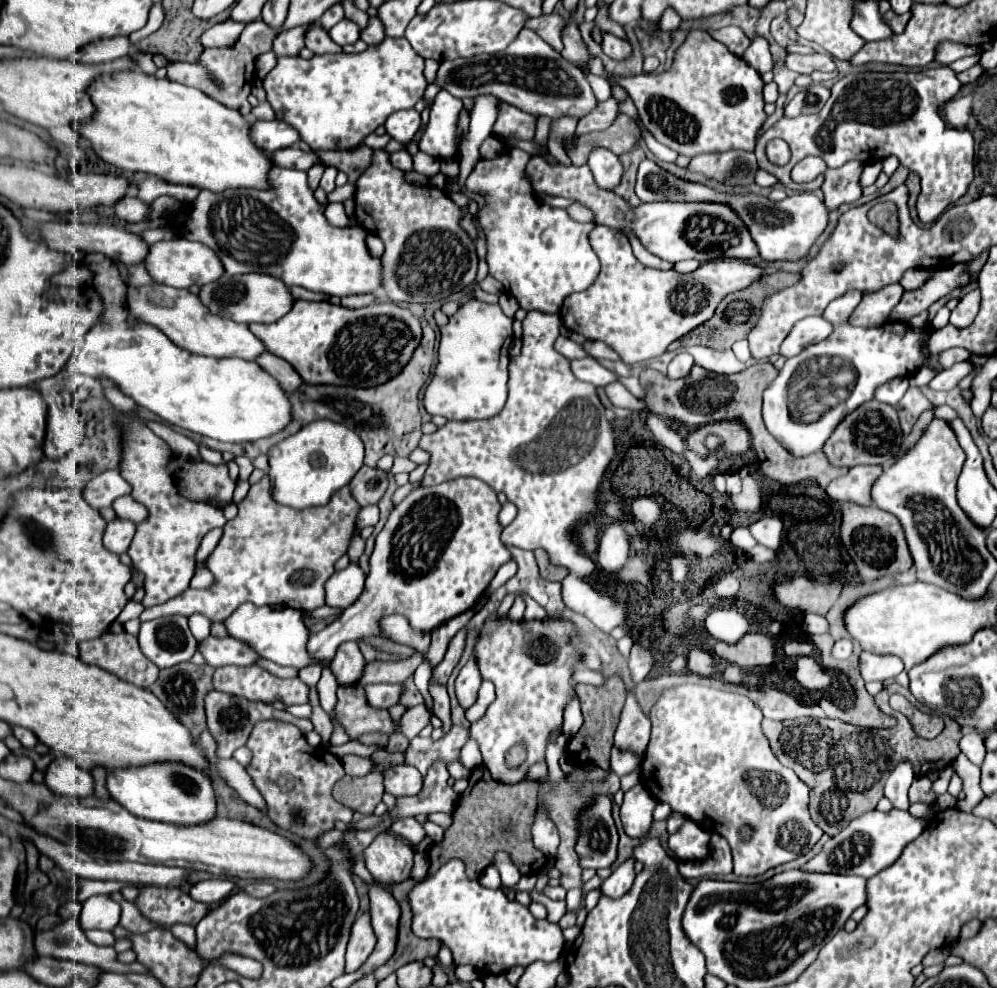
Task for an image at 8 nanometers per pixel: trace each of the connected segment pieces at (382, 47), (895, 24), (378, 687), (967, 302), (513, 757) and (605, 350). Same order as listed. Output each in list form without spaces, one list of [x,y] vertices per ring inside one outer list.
[[[385,38],[377,46],[369,46],[361,54],[323,54],[303,60],[301,56],[277,58],[277,66],[265,76],[267,102],[273,106],[279,120],[287,122],[299,132],[299,138],[313,150],[347,150],[359,146],[367,134],[385,120],[405,108],[413,108],[425,94],[427,80],[423,76],[423,58],[411,48],[405,38]]]
[[[889,10],[883,18],[887,20],[887,24],[893,28],[893,34],[901,34],[903,30],[905,30],[905,26],[907,26],[907,22],[909,22],[909,12],[907,14],[901,14],[901,16],[895,16],[893,14],[893,10]]]
[[[369,684],[365,686],[367,700],[375,708],[391,708],[399,702],[401,696],[401,684]]]
[[[971,290],[971,292],[967,292],[961,300],[959,300],[959,304],[957,304],[957,308],[951,312],[951,324],[955,326],[955,328],[967,328],[973,320],[975,320],[975,316],[977,316],[977,312],[979,312],[979,290]]]
[[[517,744],[517,746],[513,746],[513,748],[509,750],[505,758],[507,760],[507,766],[509,763],[509,768],[517,768],[517,766],[521,766],[521,764],[525,762],[525,758],[527,758],[527,750],[525,750],[523,744]]]
[[[587,340],[587,342],[583,342],[583,348],[587,350],[589,356],[593,356],[593,358],[597,358],[597,360],[611,360],[611,362],[619,360],[619,354],[617,354],[615,350],[611,350],[611,348],[609,348],[607,344],[603,344],[603,342]]]

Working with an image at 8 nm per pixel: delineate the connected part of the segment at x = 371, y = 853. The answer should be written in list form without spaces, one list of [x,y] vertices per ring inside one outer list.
[[[391,832],[379,834],[363,852],[367,870],[379,882],[403,882],[413,866],[411,846]]]

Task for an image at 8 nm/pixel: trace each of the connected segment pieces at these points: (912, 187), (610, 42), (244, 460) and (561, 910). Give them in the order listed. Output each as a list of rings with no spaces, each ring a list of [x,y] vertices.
[[[910,172],[905,184],[909,190],[908,206],[910,216],[917,225],[920,225],[921,221],[919,220],[917,212],[915,210],[917,196],[920,194],[920,177],[916,173]]]
[[[603,34],[603,52],[613,60],[627,60],[633,56],[631,44],[613,34]]]
[[[239,456],[235,458],[235,462],[239,464],[239,480],[247,480],[253,472],[253,462],[247,456]]]
[[[535,890],[531,892],[531,896],[533,896],[533,900],[535,900],[535,902],[541,902],[541,904],[545,904],[545,906],[547,906],[547,912],[549,912],[547,920],[549,920],[549,922],[553,922],[553,924],[557,924],[557,922],[559,922],[559,918],[567,912],[565,902],[555,902],[555,900],[549,900],[547,896],[541,896],[541,894],[537,894]]]

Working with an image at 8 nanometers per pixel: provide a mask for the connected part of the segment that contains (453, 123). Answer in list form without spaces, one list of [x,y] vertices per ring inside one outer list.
[[[439,92],[431,106],[431,118],[425,128],[425,134],[419,140],[419,148],[433,158],[447,158],[453,152],[453,140],[457,130],[457,116],[463,108],[463,102],[449,92]]]

